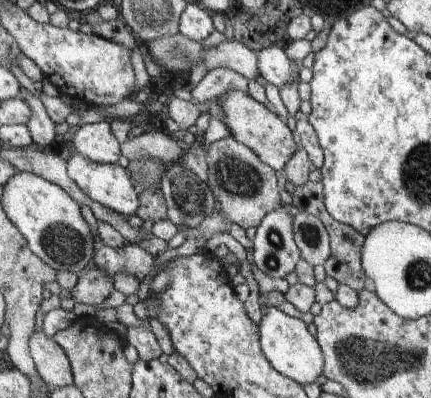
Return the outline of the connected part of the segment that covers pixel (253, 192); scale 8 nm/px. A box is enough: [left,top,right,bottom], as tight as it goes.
[180,134,280,240]

